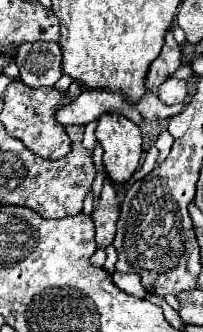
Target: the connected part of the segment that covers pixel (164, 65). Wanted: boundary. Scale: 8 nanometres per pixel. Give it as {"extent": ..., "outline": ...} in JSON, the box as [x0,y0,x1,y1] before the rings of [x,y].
{"extent":[147,30,181,94],"outline":[[[169,30],[165,36],[165,44],[161,54],[153,60],[149,74],[147,74],[147,88],[157,94],[157,86],[165,82],[175,70],[181,68],[181,46],[173,40],[173,32]]]}

